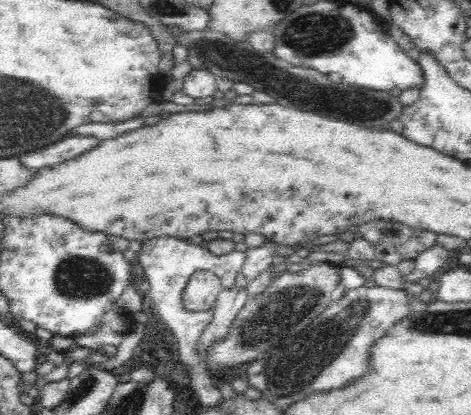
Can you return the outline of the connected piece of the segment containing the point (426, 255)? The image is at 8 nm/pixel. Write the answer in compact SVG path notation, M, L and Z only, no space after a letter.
M438 243L434 244L432 248L428 248L415 258L414 269L408 275L404 275L401 281L416 283L420 278L436 278L442 270L452 263L453 258L448 256L450 252Z

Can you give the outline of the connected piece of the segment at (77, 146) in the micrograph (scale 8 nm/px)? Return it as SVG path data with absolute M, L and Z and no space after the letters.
M69 134L54 144L45 146L40 150L22 154L19 156L20 163L26 165L32 171L36 172L40 168L50 168L56 164L62 164L66 160L72 160L92 148L96 148L101 140L90 136Z

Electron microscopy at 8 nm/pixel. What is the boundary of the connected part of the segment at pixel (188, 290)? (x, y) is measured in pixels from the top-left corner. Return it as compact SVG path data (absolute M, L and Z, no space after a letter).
M198 271L190 276L182 294L182 305L190 311L214 308L220 280L210 271Z

